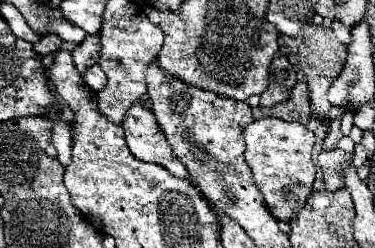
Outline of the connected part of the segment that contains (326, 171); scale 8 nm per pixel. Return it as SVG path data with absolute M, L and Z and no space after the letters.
M323 149L319 153L319 167L323 171L323 183L327 191L335 191L341 189L345 179L343 179L343 171L347 167L351 167L353 157L349 153L345 153L343 149Z

